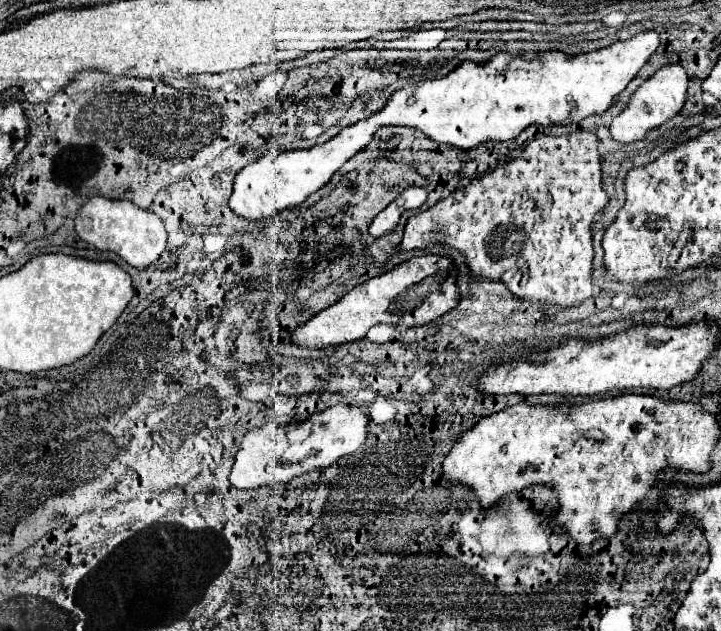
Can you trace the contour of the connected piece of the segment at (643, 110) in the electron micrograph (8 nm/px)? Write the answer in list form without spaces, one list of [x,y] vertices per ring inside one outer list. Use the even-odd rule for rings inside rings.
[[[666,65],[652,75],[630,99],[628,107],[610,123],[610,135],[618,143],[632,143],[644,139],[652,129],[664,125],[670,117],[678,115],[686,103],[688,75],[682,65]]]

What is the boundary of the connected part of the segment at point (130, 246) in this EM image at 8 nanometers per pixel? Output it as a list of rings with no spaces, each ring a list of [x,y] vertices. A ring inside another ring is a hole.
[[[104,197],[90,199],[80,207],[80,215],[74,219],[76,233],[82,241],[94,245],[96,251],[112,251],[118,257],[122,257],[128,265],[136,269],[148,269],[152,263],[156,263],[166,247],[166,229],[162,219],[152,213],[136,207],[130,201],[112,201]]]

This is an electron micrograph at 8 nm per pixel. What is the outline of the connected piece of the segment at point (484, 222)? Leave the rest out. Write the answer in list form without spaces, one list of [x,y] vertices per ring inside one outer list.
[[[576,131],[570,135],[562,135],[562,137],[554,137],[554,135],[546,135],[540,139],[534,139],[526,149],[524,155],[506,163],[504,167],[498,167],[494,173],[486,173],[478,179],[472,179],[466,187],[458,189],[451,193],[445,199],[438,201],[432,207],[412,215],[408,219],[408,225],[404,229],[404,239],[400,249],[402,251],[410,251],[410,249],[420,249],[420,247],[428,247],[434,243],[448,243],[452,247],[458,247],[458,251],[462,251],[466,255],[466,263],[470,267],[470,271],[474,275],[482,275],[482,277],[492,277],[498,281],[504,281],[508,285],[508,289],[522,297],[522,299],[530,299],[530,301],[542,301],[548,305],[562,305],[562,307],[570,307],[570,305],[580,305],[584,299],[588,299],[592,295],[592,259],[594,259],[594,249],[592,249],[592,225],[602,219],[602,211],[604,207],[610,203],[608,193],[602,187],[602,161],[600,161],[600,153],[598,153],[598,137],[590,131]]]

